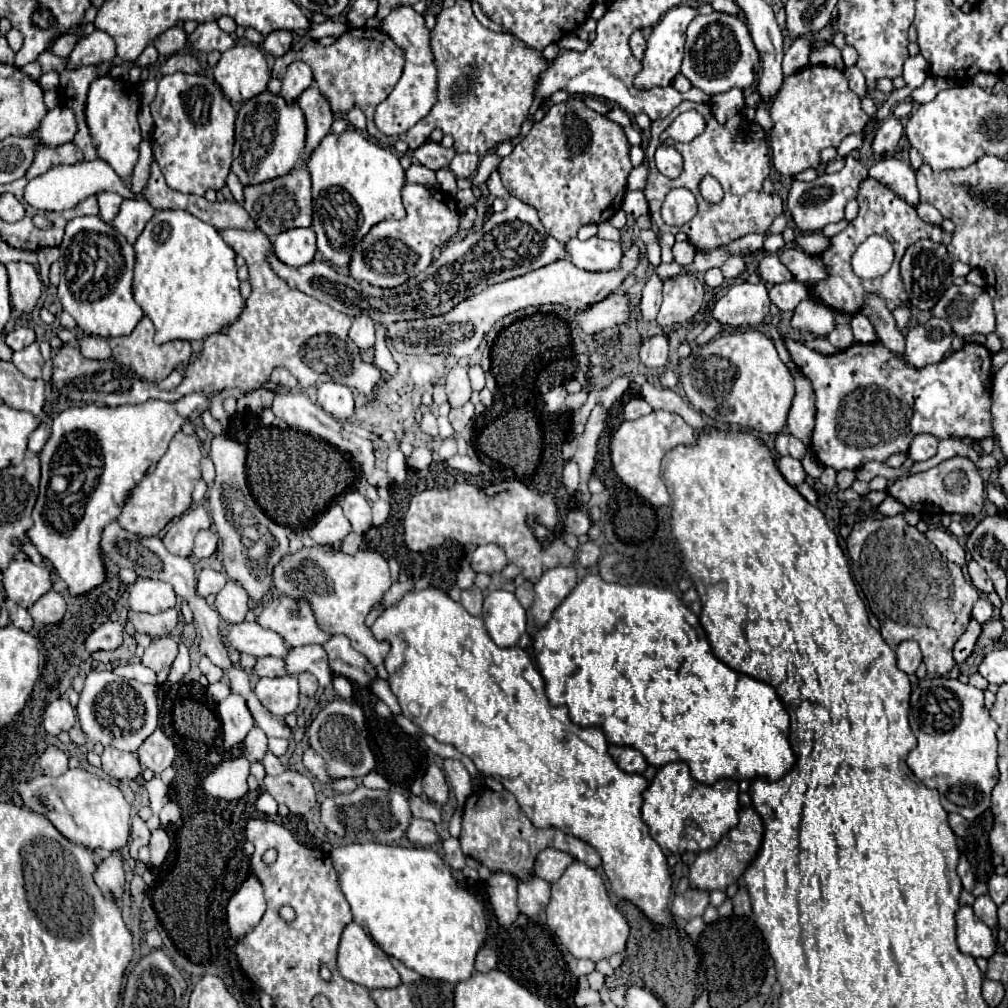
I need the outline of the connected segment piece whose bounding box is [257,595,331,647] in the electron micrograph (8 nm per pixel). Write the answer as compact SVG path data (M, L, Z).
M287 595L275 597L271 603L263 605L257 623L277 631L291 647L309 643L327 643L329 633L317 627L311 603L307 599L291 599Z

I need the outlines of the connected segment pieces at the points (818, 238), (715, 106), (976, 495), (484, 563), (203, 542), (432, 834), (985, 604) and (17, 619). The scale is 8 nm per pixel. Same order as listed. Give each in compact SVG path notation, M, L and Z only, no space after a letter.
M809 233L809 235L799 235L797 245L809 253L809 255L821 255L827 247L829 247L829 237L825 237L823 233Z
M733 89L733 91L727 91L727 93L721 93L721 95L715 95L707 101L713 117L719 121L719 123L725 123L729 117L737 115L743 107L743 93Z
M953 457L947 459L943 463L939 463L937 467L923 471L923 473L915 473L915 475L907 475L901 477L897 481L893 481L887 487L887 493L891 497L895 497L897 501L901 501L907 509L911 511L919 511L919 513L959 513L965 519L979 515L979 511L983 509L983 479L979 469L965 457Z
M481 545L471 555L471 567L475 573L487 573L487 575L501 573L505 565L507 565L505 551L501 551L501 547L497 545Z
M205 529L205 531L199 531L197 537L195 537L195 547L193 547L193 555L197 559L205 559L205 557L211 557L217 549L217 543L219 543L219 535L211 529Z
M413 819L413 823L409 825L409 831L407 831L407 839L415 845L429 847L439 841L439 835L437 835L437 829L433 823L429 823L425 819Z
M981 595L981 597L977 599L977 603L973 605L973 609L971 609L971 617L973 617L975 621L979 621L979 623L985 623L985 621L991 619L991 613L993 613L991 601L989 601L985 595Z
M7 599L7 609L9 609L9 617L11 617L11 623L23 631L29 631L33 627L33 619L29 615L29 611L21 605L17 605L15 601L9 601Z

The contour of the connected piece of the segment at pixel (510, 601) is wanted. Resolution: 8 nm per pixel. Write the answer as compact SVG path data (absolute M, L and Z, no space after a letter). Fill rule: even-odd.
M497 589L485 597L483 621L489 637L499 647L515 647L527 629L525 609L509 591Z

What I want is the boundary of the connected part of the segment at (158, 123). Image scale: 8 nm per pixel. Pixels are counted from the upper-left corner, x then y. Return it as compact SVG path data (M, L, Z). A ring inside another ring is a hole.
M185 73L165 75L159 81L157 95L151 103L151 115L155 121L151 135L153 155L165 175L167 185L175 191L193 195L205 195L207 189L219 191L225 185L233 161L231 153L235 143L235 117L237 117L237 111L233 109L231 101L223 95L221 87L213 79L207 79L205 75L185 75Z

